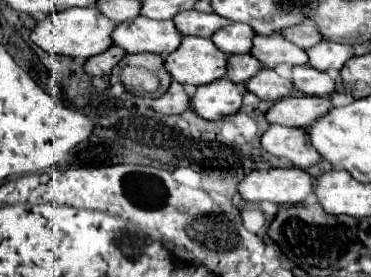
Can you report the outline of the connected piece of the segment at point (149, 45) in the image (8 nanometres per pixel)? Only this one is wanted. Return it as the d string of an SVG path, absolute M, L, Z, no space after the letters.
M136 16L134 20L118 24L112 32L112 40L128 54L152 52L168 56L180 46L182 34L172 20L152 20L146 16Z

